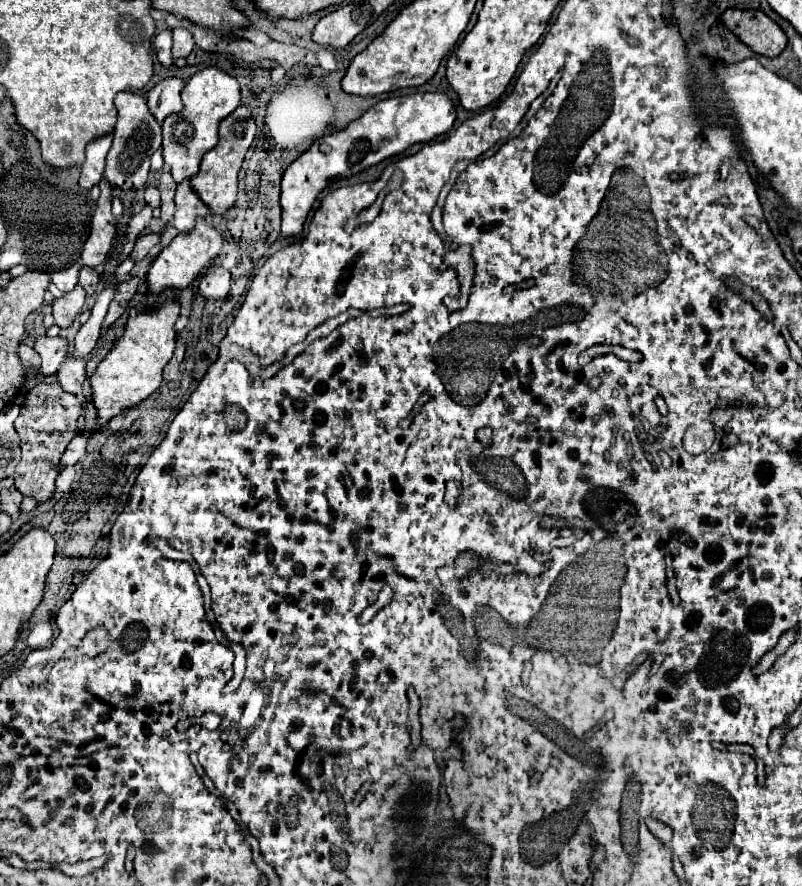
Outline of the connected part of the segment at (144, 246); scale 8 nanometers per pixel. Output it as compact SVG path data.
M146 234L146 236L140 236L140 238L136 240L132 252L130 252L130 258L132 258L134 262L140 262L144 256L150 254L150 250L152 250L158 242L160 242L160 236L158 236L158 234Z

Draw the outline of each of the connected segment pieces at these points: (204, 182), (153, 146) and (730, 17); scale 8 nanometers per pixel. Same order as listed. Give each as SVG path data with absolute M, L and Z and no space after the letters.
M246 106L236 108L224 122L220 122L220 140L218 144L202 156L200 172L192 178L192 188L198 192L202 202L214 212L224 214L230 206L234 206L236 192L238 192L238 172L242 168L244 156L256 136L256 120Z
M120 92L114 98L114 104L118 108L118 122L114 128L114 142L106 158L106 172L104 178L118 188L132 188L138 190L146 184L148 172L150 172L150 156L160 148L162 144L162 130L154 114L150 112L146 98L134 92Z
M726 10L722 22L760 56L778 56L786 48L786 34L762 10Z

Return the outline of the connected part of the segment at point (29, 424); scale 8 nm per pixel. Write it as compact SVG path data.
M42 380L32 390L28 390L24 404L20 408L20 416L14 422L14 428L22 442L20 444L22 462L16 468L14 482L16 482L16 488L24 496L32 496L38 502L52 498L52 494L56 490L54 480L60 474L58 460L60 460L60 454L66 450L68 442L78 434L80 414L82 414L82 398L62 390L58 380L52 384Z

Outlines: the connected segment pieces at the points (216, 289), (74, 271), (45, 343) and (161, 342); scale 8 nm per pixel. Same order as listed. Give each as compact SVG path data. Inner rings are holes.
M212 266L204 278L200 280L200 296L204 296L206 300L224 300L228 298L230 292L230 272L220 268L220 266Z
M74 264L74 266L66 268L66 270L54 272L54 274L50 276L50 280L52 280L62 292L70 292L70 290L78 284L78 270L80 270L80 266Z
M40 336L34 344L34 350L42 358L42 368L40 368L40 380L46 376L56 374L62 358L68 354L68 342L60 336L50 338L50 336Z
M166 300L158 310L142 310L136 312L136 308L130 310L124 336L118 340L118 344L106 354L106 358L100 362L98 370L90 378L92 384L92 400L98 410L98 424L108 424L110 418L118 416L122 410L136 406L144 398L148 398L154 390L158 390L162 382L162 368L168 364L174 352L176 344L176 318L180 314L180 302Z

